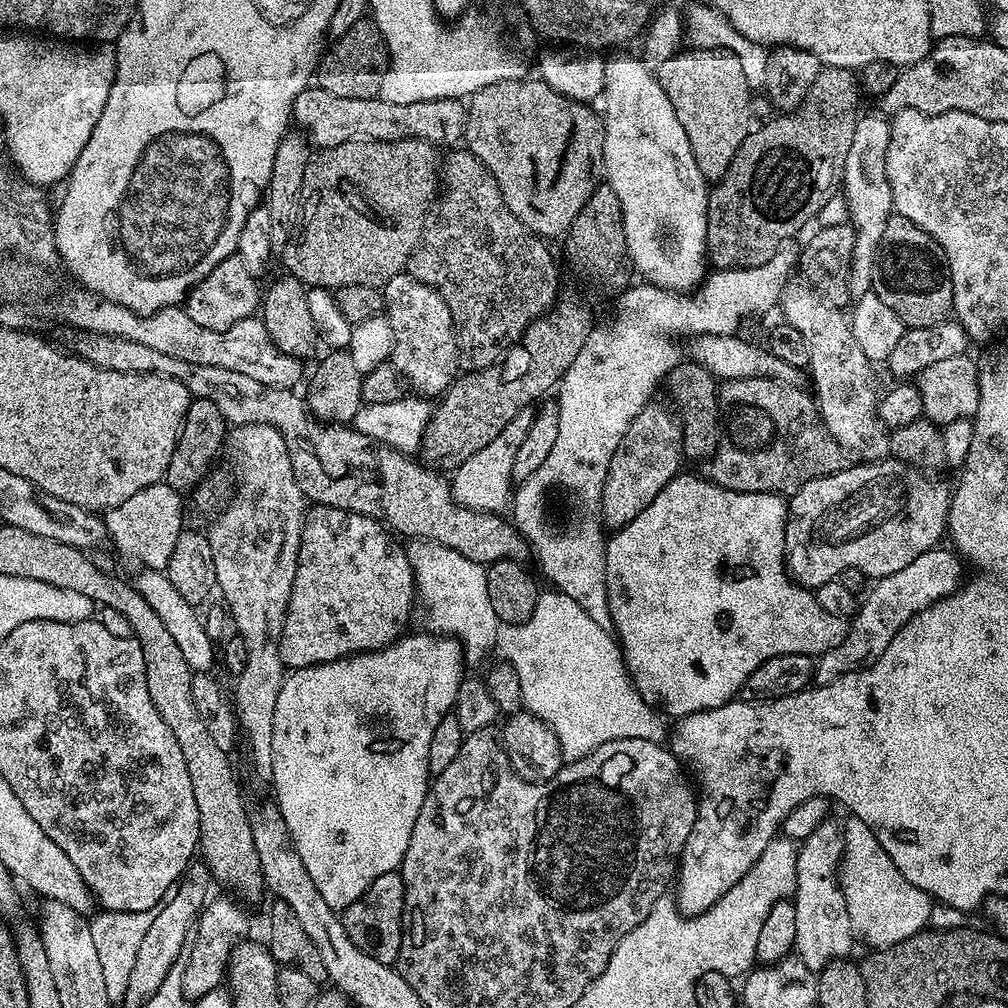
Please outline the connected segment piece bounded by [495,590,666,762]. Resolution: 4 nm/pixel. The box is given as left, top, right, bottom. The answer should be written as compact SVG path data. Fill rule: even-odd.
M557 590L547 591L548 592L541 591L539 595L537 595L534 614L530 614L530 618L526 622L522 622L521 624L501 624L498 630L498 638L496 639L495 651L498 653L498 656L500 652L499 659L503 661L503 663L512 666L515 673L518 674L523 707L527 709L527 711L534 713L542 722L546 722L546 726L550 726L550 730L554 730L554 734L558 738L560 753L564 756L565 761L568 762L590 754L598 746L602 746L606 742L614 742L622 738L642 738L655 744L661 743L661 741L665 739L665 717L661 715L657 709L653 708L652 705L647 704L638 694L638 690L632 684L632 677L628 675L628 668L624 664L624 653L620 650L617 637L613 635L612 632L607 632L602 629L601 626L598 626L598 624L590 618L590 615L586 614L586 611L582 610L577 602L574 602L574 599L568 597L566 593Z

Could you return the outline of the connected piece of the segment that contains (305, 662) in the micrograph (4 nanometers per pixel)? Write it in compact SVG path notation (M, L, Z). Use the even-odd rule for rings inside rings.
M325 504L307 509L294 586L280 635L280 657L285 669L309 668L312 664L343 660L358 652L379 652L405 635L412 600L414 604L417 599L416 583L407 551L401 545L399 548L391 538L389 529L373 516Z

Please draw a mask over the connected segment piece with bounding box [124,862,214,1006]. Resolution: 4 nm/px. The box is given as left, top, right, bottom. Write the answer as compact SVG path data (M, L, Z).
M189 863L184 875L180 877L170 895L155 909L154 915L149 919L146 934L142 934L142 942L138 946L138 958L134 958L134 970L130 972L130 982L126 986L124 995L127 1003L130 1002L136 1006L144 1005L169 973L174 970L185 951L186 941L200 913L204 910L204 905L210 899L208 887L213 887L213 884L212 871L208 869L207 864Z

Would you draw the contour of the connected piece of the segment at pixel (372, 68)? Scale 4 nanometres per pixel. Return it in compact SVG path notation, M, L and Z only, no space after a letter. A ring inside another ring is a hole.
M371 19L359 20L346 34L331 41L332 49L320 57L314 77L315 83L330 94L353 96L354 98L379 97L384 87L384 74L388 70L388 47L384 44L384 35L378 31Z

